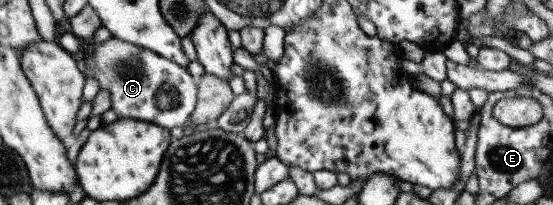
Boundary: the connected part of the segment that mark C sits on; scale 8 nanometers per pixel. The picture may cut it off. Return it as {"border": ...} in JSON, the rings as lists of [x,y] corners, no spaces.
{"border":[[[112,37],[94,47],[86,61],[85,76],[99,83],[100,91],[109,91],[111,110],[118,119],[135,119],[167,127],[184,128],[193,114],[198,95],[197,80],[186,67],[166,59],[150,49],[135,46]]]}

